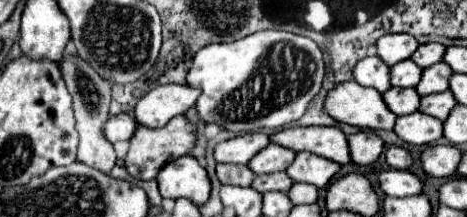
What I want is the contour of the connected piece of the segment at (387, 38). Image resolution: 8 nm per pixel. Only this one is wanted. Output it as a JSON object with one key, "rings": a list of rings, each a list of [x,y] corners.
{"rings":[[[387,33],[387,35],[383,35],[379,41],[377,41],[377,45],[375,45],[375,49],[377,49],[377,55],[391,67],[391,65],[395,65],[395,63],[399,63],[399,61],[405,61],[405,59],[409,59],[413,53],[415,53],[415,49],[419,47],[419,43],[417,43],[417,39],[413,37],[413,35],[405,35],[405,33]]]}

